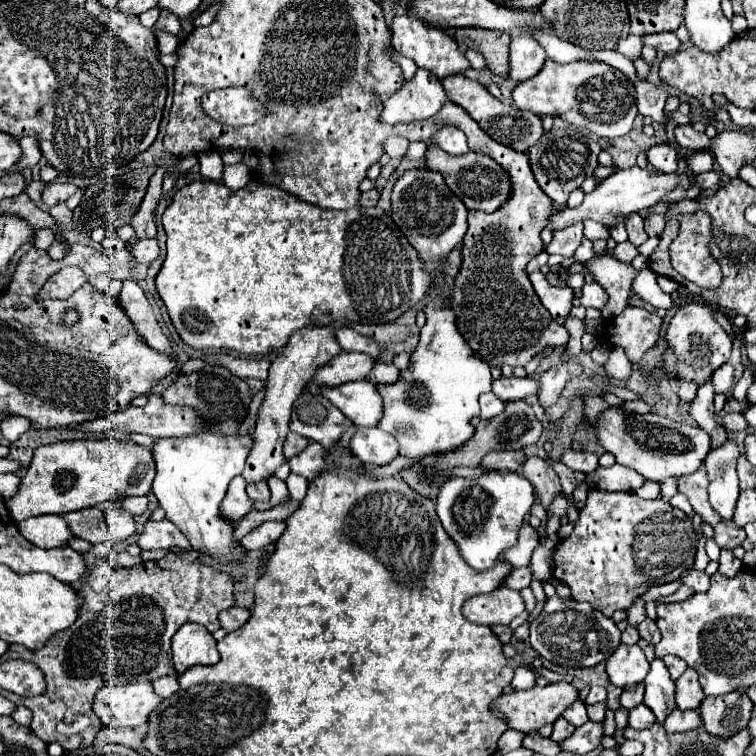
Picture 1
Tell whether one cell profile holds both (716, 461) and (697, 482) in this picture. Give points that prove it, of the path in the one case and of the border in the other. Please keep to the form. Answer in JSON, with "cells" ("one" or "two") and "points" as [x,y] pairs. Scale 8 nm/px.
{"cells":"two","points":[[704,462],[706,464],[706,471],[710,482],[708,487],[709,502],[711,503],[711,506],[724,518],[724,521]]}

